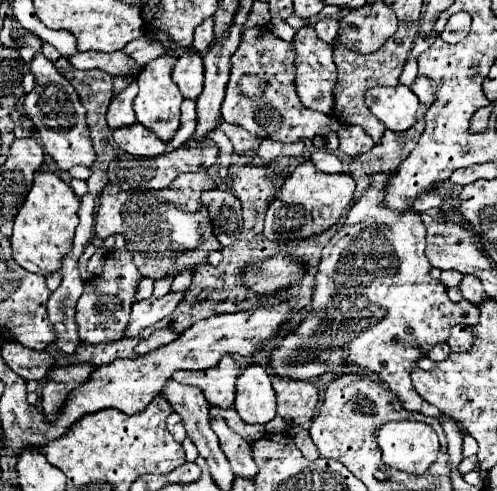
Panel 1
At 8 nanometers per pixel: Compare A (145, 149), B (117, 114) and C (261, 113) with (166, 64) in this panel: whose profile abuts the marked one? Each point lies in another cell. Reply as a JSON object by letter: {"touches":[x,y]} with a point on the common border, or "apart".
{"A":{"touches":[152,132]},"B":{"touches":[134,99]},"C":"apart"}

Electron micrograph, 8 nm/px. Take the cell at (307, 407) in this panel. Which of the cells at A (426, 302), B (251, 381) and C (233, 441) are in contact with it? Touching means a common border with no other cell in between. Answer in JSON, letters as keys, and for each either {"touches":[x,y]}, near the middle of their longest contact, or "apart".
{"A":{"touches":[291,378]},"B":{"touches":[274,394]},"C":"apart"}

